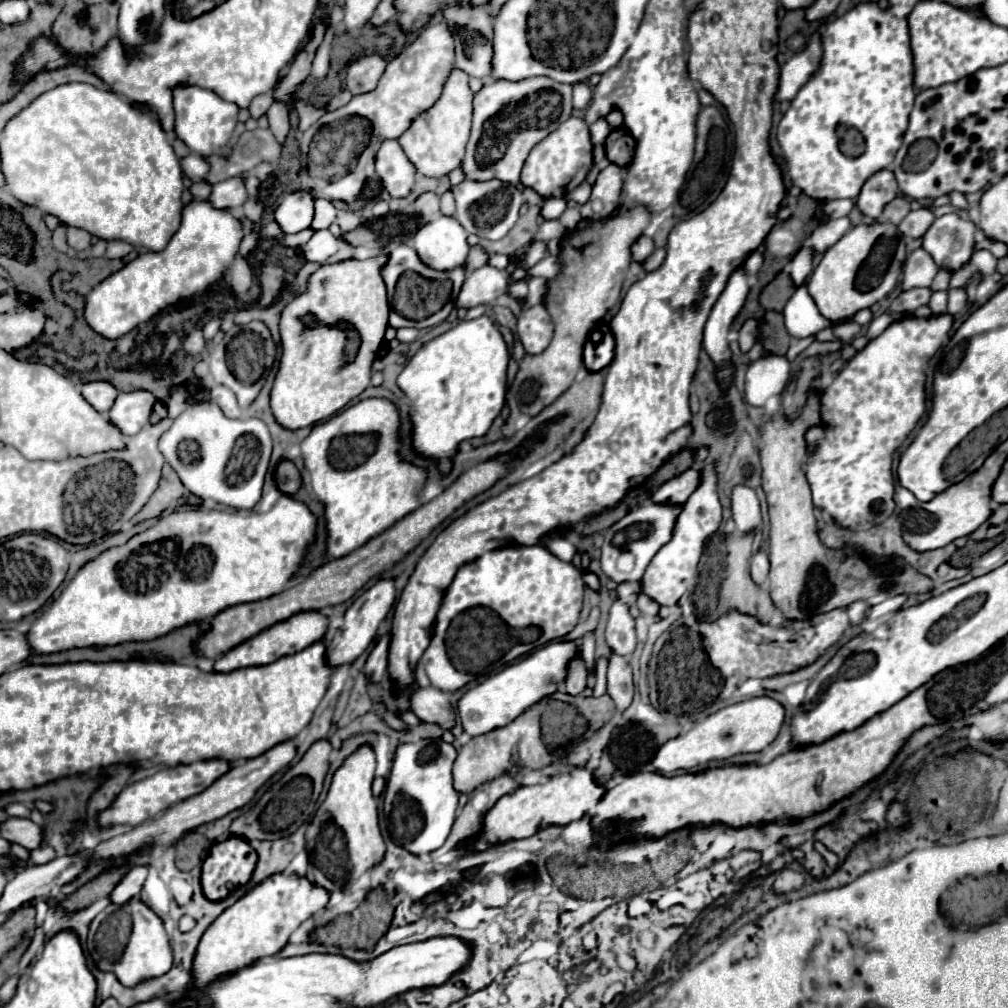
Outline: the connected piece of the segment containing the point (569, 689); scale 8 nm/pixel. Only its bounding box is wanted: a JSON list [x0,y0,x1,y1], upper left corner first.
[565,656,587,696]

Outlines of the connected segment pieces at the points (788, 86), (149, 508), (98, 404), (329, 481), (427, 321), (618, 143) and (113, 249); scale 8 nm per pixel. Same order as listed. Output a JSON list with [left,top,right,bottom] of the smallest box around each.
[[777,34,823,100],[131,464,185,524],[83,382,117,414],[301,398,427,560],[383,246,465,330],[605,128,635,166],[105,242,135,258]]

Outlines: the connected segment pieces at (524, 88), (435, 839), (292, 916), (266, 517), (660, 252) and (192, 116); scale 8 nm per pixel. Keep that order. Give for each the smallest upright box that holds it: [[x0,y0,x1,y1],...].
[[463,78,571,182],[383,740,459,854],[191,876,329,990],[27,494,317,654],[643,248,665,272],[173,86,239,156]]

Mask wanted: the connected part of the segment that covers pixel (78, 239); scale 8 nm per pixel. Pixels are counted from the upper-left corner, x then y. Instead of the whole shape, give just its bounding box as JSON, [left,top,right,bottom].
[67,226,91,250]

